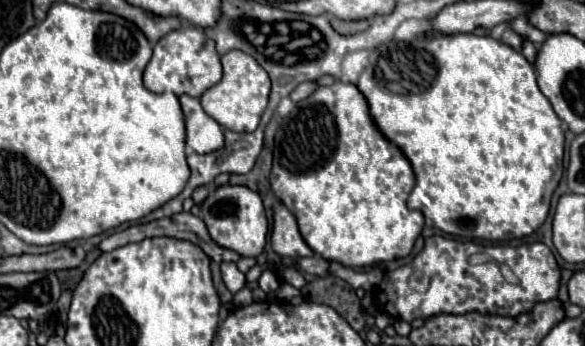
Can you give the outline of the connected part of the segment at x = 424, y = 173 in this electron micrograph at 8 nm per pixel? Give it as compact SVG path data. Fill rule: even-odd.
M453 34L453 36L427 36L427 38L415 38L411 42L391 42L385 44L381 50L373 50L369 56L369 66L363 70L357 88L369 102L369 112L379 126L379 130L397 144L403 154L409 158L413 170L415 170L415 187L409 195L407 206L410 209L420 210L433 224L459 238L479 238L489 242L509 242L517 238L525 238L533 234L547 218L551 196L563 176L563 148L565 148L565 134L561 128L559 116L553 112L549 100L541 94L537 86L535 68L525 60L525 56L513 48L509 48L505 42L495 40L491 36L475 36L475 34Z

